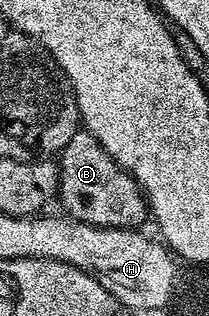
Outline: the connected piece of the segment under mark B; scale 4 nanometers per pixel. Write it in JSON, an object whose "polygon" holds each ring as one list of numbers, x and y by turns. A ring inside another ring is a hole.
{"polygon":[[79,129,64,145,57,156,58,194,57,202,75,223,87,223,93,227,125,227,138,229,148,219,148,204,142,188,122,166,92,137,92,133]]}

